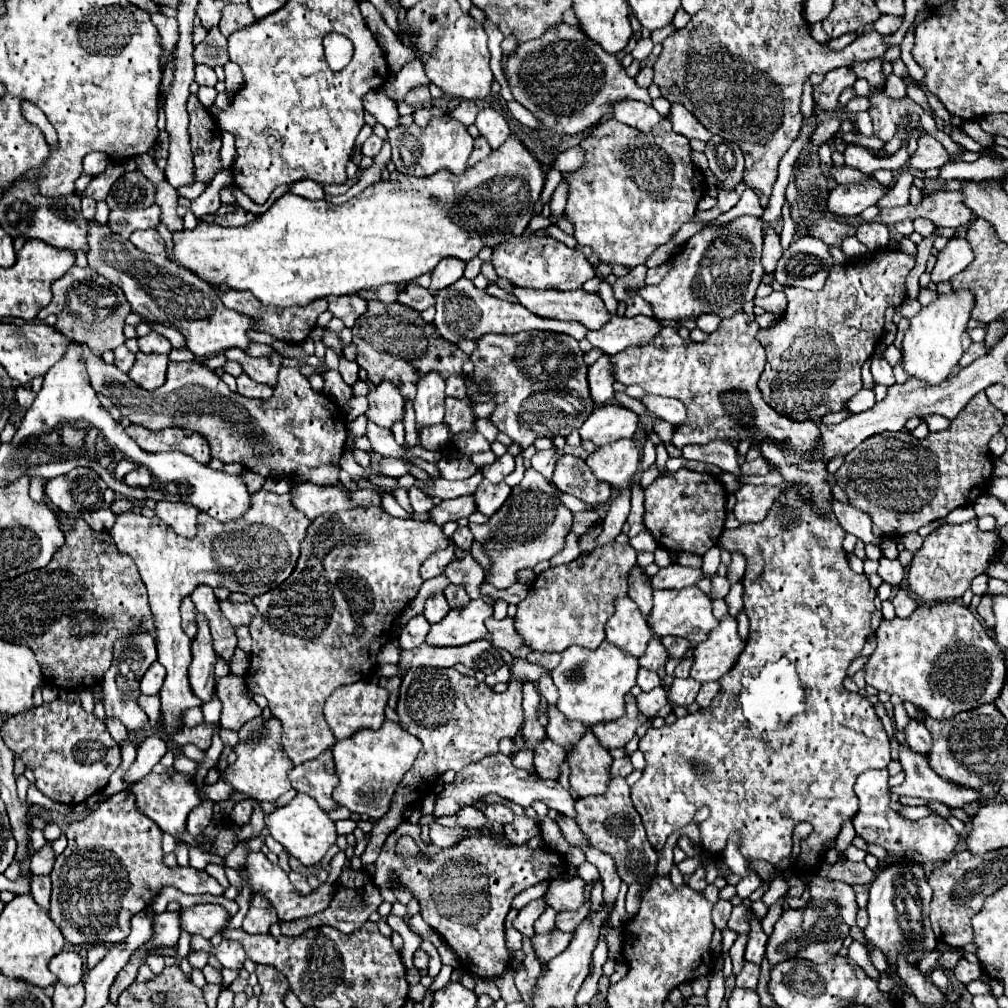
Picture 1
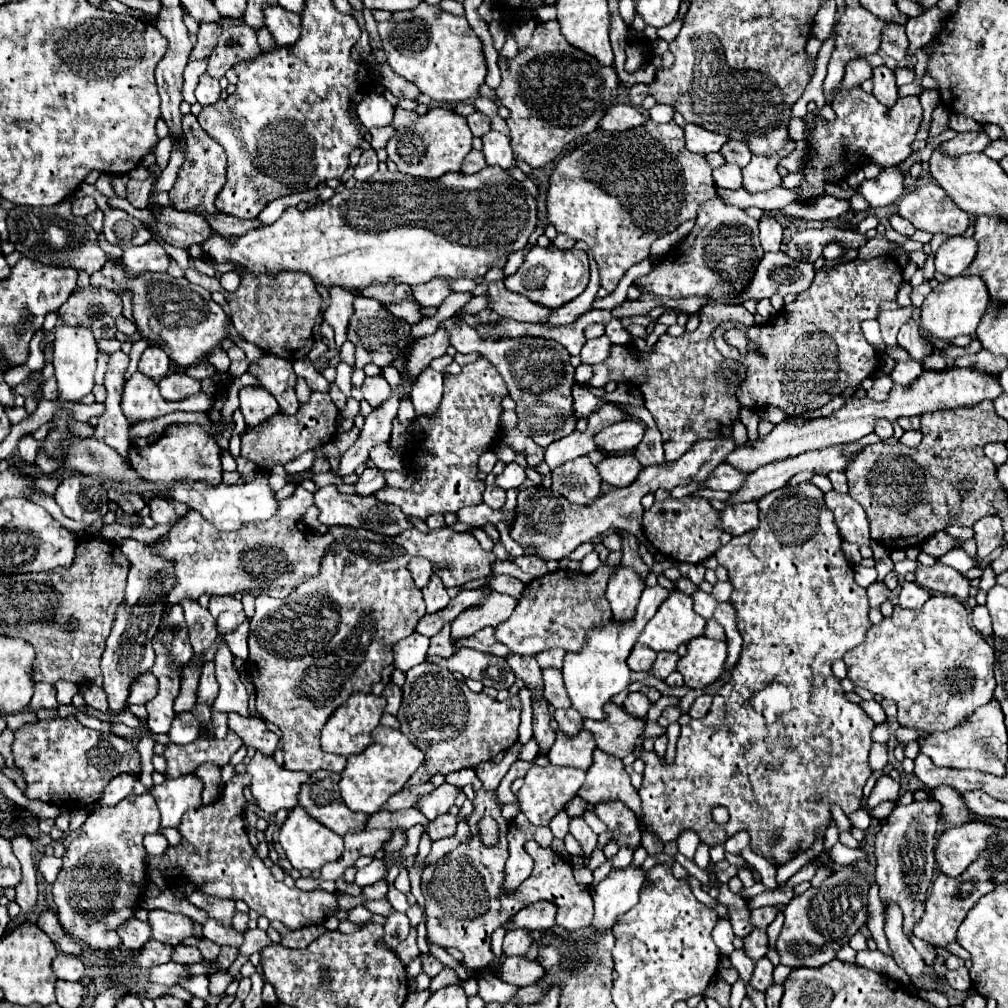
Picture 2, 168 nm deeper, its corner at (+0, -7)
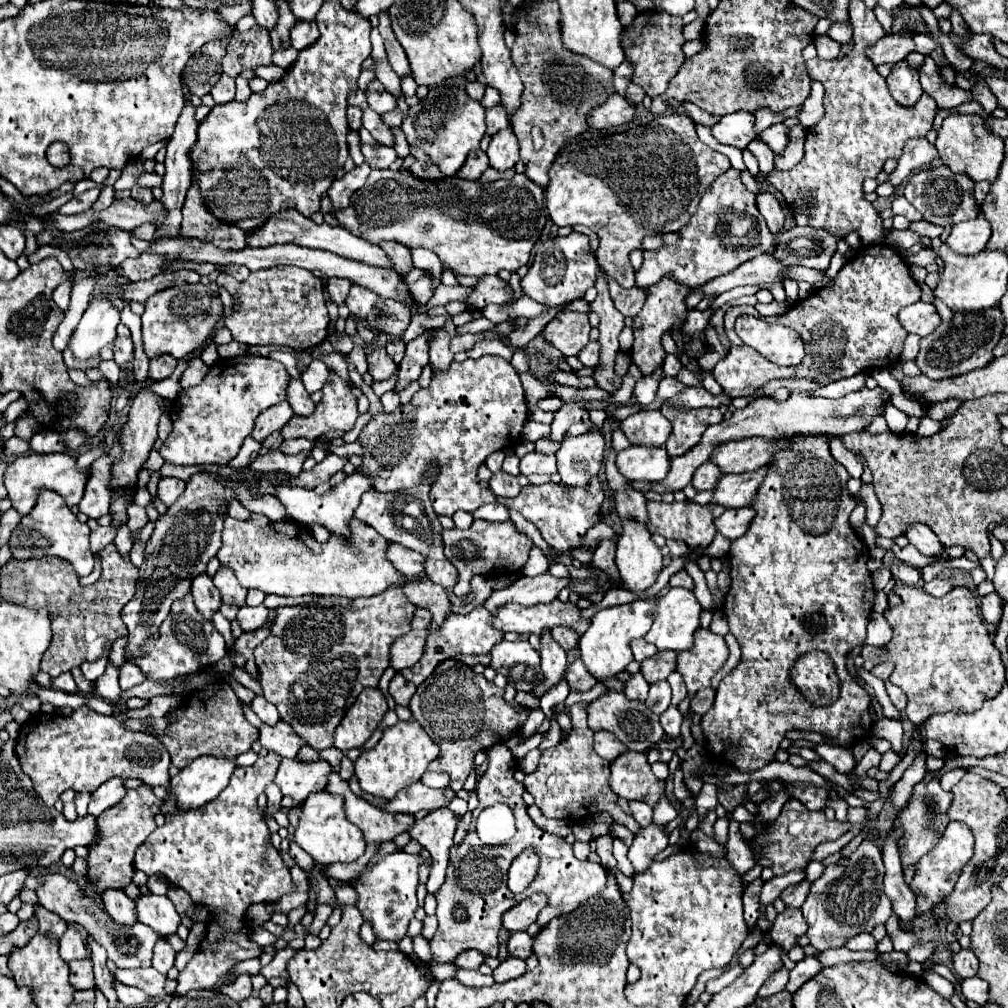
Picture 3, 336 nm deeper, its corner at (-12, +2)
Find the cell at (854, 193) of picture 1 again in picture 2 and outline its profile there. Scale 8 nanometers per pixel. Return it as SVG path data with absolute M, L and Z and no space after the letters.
M891 166L885 168L875 180L863 180L857 192L871 204L871 208L883 208L903 194L903 180L905 172Z

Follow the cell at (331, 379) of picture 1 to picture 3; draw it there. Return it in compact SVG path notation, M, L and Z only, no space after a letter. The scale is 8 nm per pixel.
M319 359L311 361L311 365L307 367L307 371L301 375L301 379L303 379L303 383L305 383L305 387L307 387L309 393L319 391L319 389L325 385L327 377L329 377L329 369L327 369L325 363L319 361Z

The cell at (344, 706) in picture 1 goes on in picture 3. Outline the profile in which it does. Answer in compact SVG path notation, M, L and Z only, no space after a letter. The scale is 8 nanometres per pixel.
M367 687L361 691L335 729L335 747L341 751L363 747L385 713L387 701L377 687Z

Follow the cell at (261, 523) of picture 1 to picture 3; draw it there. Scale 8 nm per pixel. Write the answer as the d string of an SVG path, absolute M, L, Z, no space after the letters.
M221 513L223 519L223 545L219 549L217 559L221 561L223 567L233 569L237 581L245 589L259 589L263 593L275 593L275 595L289 595L289 597L299 597L299 595L337 595L337 597L369 597L385 591L385 587L393 583L409 583L411 579L405 579L395 567L391 567L389 559L385 557L387 549L387 539L377 535L373 527L367 523L361 523L359 519L349 521L349 539L343 539L339 535L329 535L327 543L319 543L305 525L297 521L271 521L261 513L251 513L249 519L237 521L225 513Z

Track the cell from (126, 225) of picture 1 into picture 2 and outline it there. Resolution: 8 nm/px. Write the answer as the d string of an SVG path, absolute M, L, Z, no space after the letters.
M117 208L105 210L103 234L105 234L109 244L115 244L123 250L131 248L131 246L147 244L153 238L141 220L129 216L127 212L117 210Z

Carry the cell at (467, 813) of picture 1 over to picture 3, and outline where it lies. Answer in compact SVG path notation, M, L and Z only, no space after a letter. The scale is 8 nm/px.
M443 807L427 813L423 819L415 821L407 831L433 857L431 875L427 881L427 893L435 893L443 885L445 869L449 863L449 847L453 845L457 823L459 823L459 817L451 809Z

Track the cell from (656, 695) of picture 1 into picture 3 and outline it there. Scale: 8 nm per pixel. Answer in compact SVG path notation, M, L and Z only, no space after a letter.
M635 673L627 683L625 683L625 695L629 699L637 699L637 701L645 701L649 693L649 683L645 681L645 677L641 673Z

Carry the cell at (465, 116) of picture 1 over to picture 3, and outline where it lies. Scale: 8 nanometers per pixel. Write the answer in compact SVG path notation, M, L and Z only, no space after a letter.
M499 103L495 107L485 109L485 123L487 123L487 135L495 135L497 131L505 129L509 125L509 115L505 107Z

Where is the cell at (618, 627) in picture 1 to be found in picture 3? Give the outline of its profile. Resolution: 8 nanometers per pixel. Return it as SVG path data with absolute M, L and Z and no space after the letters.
M623 521L615 563L619 567L623 589L633 593L649 589L663 569L661 551L651 541L651 533L643 525L631 521Z

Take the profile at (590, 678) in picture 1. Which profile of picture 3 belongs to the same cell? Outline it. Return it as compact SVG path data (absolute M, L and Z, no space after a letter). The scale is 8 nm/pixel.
M649 595L645 599L635 599L627 605L609 607L609 609L599 611L597 615L593 615L591 627L579 639L579 651L581 651L581 661L585 663L587 671L597 681L615 679L621 671L627 669L627 665L633 661L631 641L645 637L645 633L651 629L653 617L655 617L653 611L659 605L659 601L661 601L659 595Z

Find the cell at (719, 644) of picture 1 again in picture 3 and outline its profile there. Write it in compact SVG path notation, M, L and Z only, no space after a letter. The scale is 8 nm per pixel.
M699 627L689 651L677 653L677 671L683 675L687 685L687 697L679 709L689 709L691 699L699 689L711 685L715 673L725 665L729 657L729 647L721 635Z

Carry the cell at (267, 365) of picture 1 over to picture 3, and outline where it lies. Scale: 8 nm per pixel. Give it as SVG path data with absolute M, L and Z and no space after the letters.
M289 377L289 385L287 385L287 401L291 403L293 411L297 415L311 415L315 409L315 403L311 401L305 385L301 383L301 379L297 377Z

